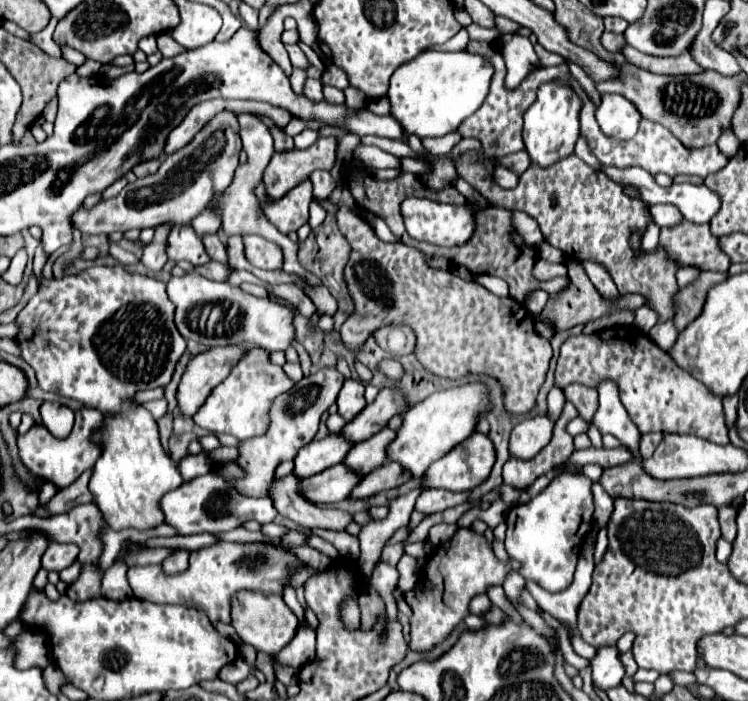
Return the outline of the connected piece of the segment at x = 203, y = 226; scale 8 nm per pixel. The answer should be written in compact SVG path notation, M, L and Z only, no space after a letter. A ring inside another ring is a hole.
M216 198L210 202L210 206L200 214L200 216L196 216L194 220L192 220L192 228L194 228L194 232L198 234L198 238L204 238L204 236L208 236L208 234L216 234L218 232L218 228L220 228L220 220L218 220L218 216L214 214L214 208L216 206Z

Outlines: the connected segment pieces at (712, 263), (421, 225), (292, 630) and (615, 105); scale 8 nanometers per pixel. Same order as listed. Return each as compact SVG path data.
M682 222L674 228L662 228L660 242L680 266L692 264L700 270L716 272L726 272L730 266L730 258L722 252L718 238L710 232L710 224Z
M410 197L402 202L402 216L406 222L406 230L412 238L432 242L438 246L456 246L464 244L474 232L474 212L480 206L468 199L466 206L448 206L440 202L421 202L421 198Z
M238 592L232 600L232 626L236 628L242 642L254 646L258 652L276 656L298 632L298 618L284 604L282 596L262 596L260 592Z
M602 94L600 106L596 108L596 120L606 136L628 140L638 130L640 112L622 94Z

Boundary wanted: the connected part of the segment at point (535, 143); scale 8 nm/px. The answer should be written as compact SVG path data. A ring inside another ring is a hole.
M560 82L542 86L542 92L538 92L538 100L524 114L522 138L532 164L540 168L552 166L574 152L574 144L580 136L578 112L580 112L580 98L572 90L568 90L568 86L562 86ZM546 90L552 90L552 92L546 92Z

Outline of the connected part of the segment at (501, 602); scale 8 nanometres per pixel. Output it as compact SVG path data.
M491 586L488 588L487 596L490 601L498 606L514 622L521 624L523 618L508 601L502 586Z

